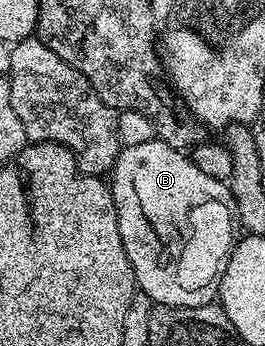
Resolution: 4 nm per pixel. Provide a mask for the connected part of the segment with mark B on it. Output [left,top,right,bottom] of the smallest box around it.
[108,138,236,308]

